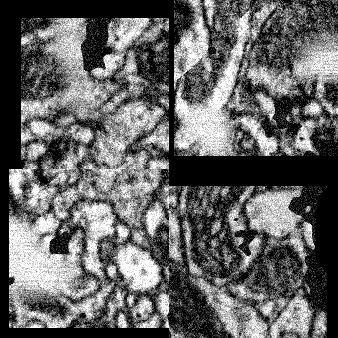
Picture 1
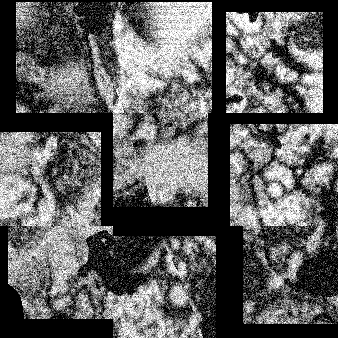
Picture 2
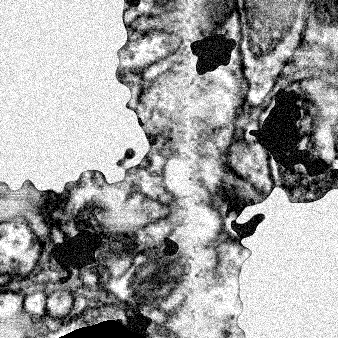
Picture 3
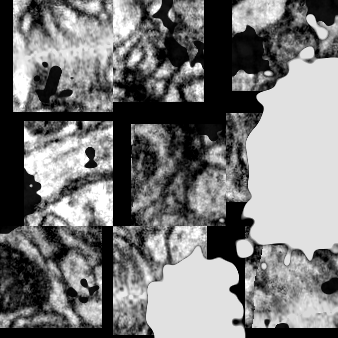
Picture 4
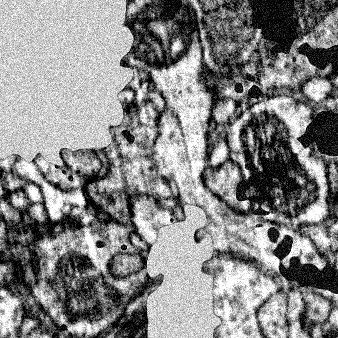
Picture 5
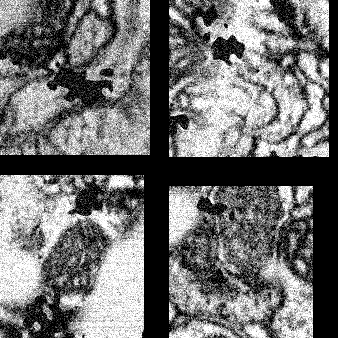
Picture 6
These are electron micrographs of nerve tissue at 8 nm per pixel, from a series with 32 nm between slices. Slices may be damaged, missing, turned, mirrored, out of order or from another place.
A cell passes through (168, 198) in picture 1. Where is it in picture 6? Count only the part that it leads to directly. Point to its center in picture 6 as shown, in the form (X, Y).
(92, 34)

